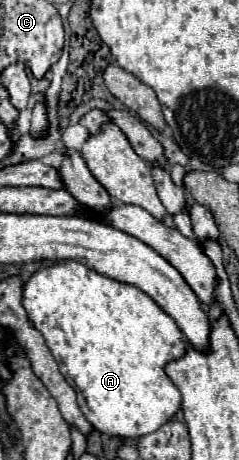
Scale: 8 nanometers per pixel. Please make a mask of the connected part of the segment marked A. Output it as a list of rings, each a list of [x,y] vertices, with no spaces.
[[[59,261],[41,267],[23,287],[27,319],[41,331],[59,371],[75,387],[77,403],[87,421],[105,435],[139,439],[167,423],[181,405],[181,393],[165,373],[165,365],[185,353],[185,337],[177,323],[141,289],[105,277],[79,261]]]

